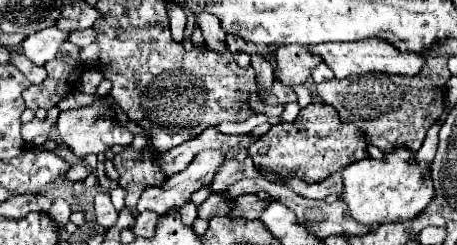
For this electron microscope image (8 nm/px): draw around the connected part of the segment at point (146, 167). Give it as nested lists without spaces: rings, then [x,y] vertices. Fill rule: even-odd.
[[[125,146],[121,154],[115,154],[113,164],[119,172],[119,186],[127,192],[125,206],[135,212],[139,196],[147,186],[159,186],[163,184],[165,176],[163,172],[153,166],[153,158],[159,152],[151,146],[145,154],[139,154],[131,146]]]

